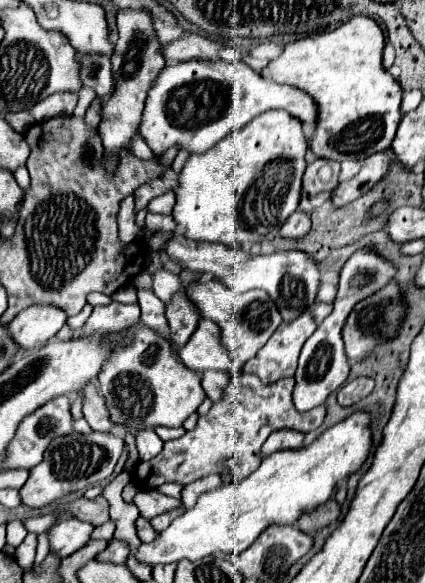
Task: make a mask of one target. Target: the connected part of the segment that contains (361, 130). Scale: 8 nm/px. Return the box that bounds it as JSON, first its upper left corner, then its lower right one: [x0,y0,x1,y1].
[262,16,400,160]

